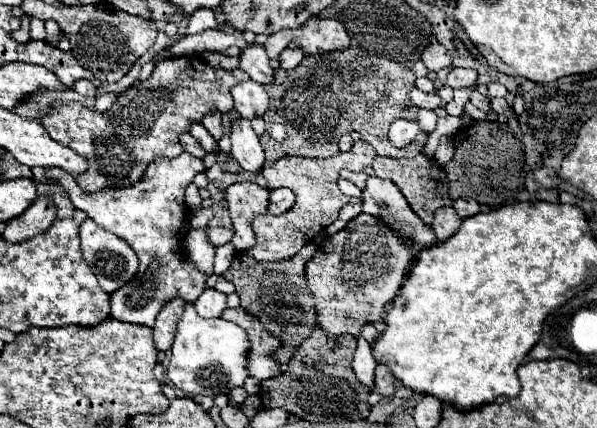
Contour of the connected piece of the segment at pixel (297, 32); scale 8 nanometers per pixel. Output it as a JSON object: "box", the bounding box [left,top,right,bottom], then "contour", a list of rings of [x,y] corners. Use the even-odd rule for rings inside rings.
{"box":[265,18,349,58],"contour":[[[309,18],[305,26],[287,28],[271,34],[265,42],[265,50],[269,58],[277,58],[289,42],[295,42],[307,54],[323,54],[331,50],[345,50],[349,48],[349,34],[345,32],[339,20],[325,20],[325,18]]]}

